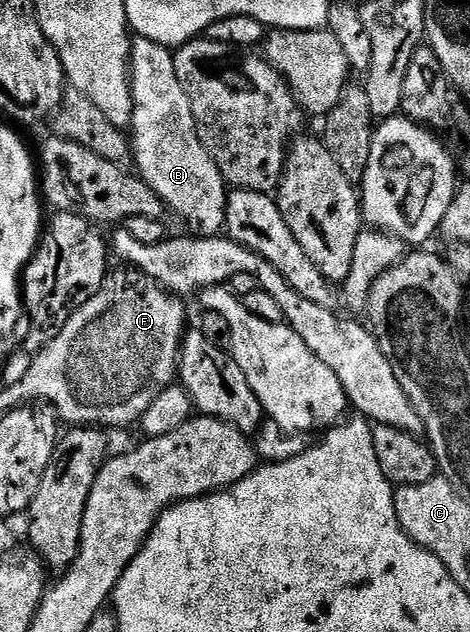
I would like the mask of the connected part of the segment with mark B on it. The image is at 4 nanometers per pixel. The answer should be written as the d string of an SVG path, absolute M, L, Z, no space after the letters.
M136 36L131 46L134 116L131 118L132 152L140 178L159 199L192 228L207 238L226 226L228 184L200 139L192 102L177 77L172 50Z

